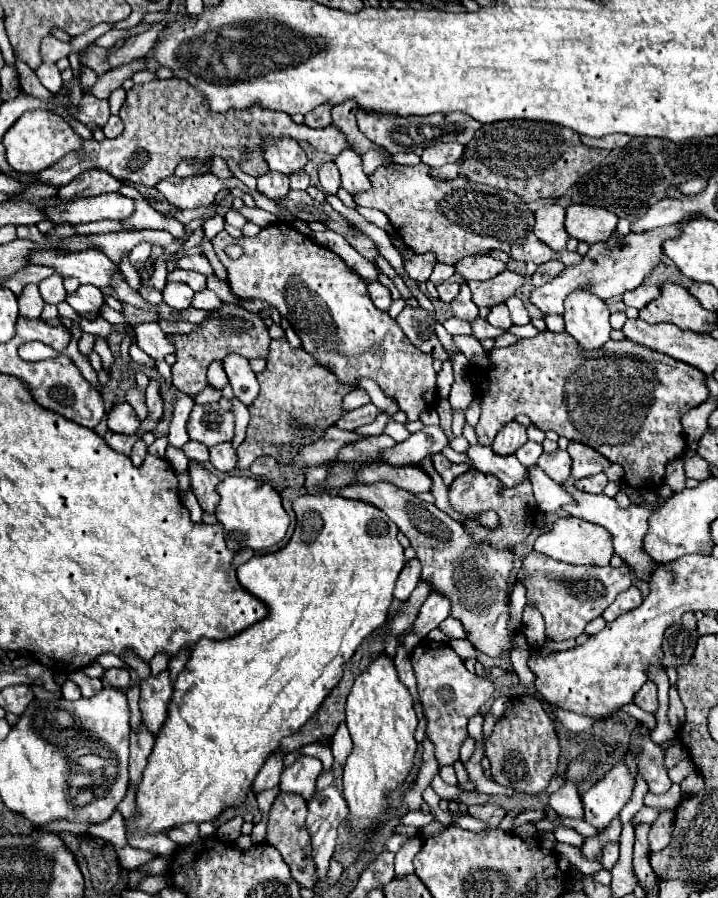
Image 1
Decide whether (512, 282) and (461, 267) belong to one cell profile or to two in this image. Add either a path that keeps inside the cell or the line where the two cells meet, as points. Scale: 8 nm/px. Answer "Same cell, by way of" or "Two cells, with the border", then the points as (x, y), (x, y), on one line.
Two cells, with the border (468, 283), (473, 280), (485, 281), (489, 278), (494, 278), (495, 276), (498, 276), (501, 272), (503, 272), (503, 270), (506, 269)

